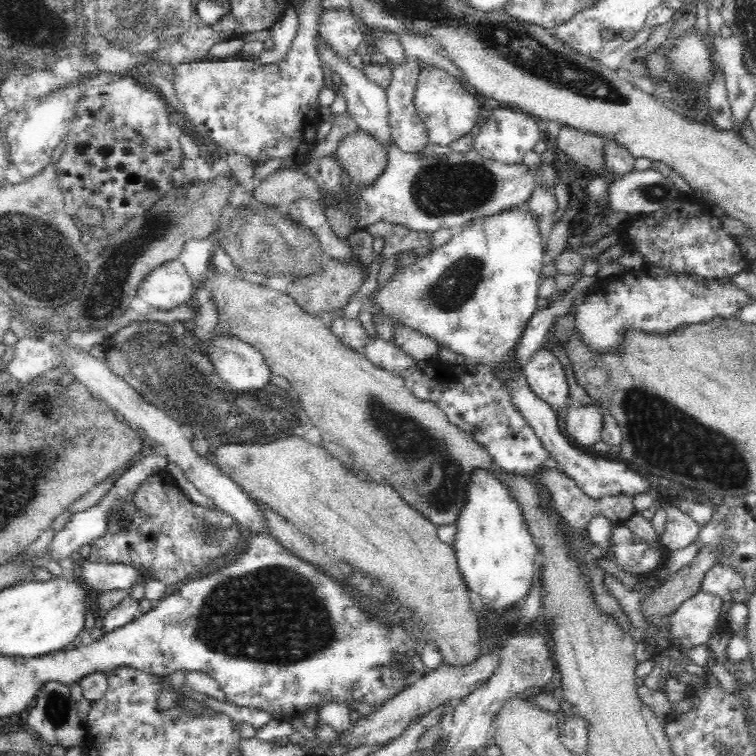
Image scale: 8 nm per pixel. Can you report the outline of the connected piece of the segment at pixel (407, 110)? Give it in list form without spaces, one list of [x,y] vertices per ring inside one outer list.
[[[407,57],[406,62],[393,65],[391,83],[385,89],[389,107],[388,118],[391,128],[391,139],[400,150],[423,156],[422,150],[430,142],[429,134],[424,123],[416,116],[416,110],[413,104],[418,73],[421,69],[419,64],[420,62],[415,58]]]

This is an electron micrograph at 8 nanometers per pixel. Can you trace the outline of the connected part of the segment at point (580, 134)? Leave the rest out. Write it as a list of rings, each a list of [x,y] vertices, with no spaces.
[[[562,126],[556,138],[558,148],[567,154],[575,165],[592,177],[607,174],[603,161],[605,141],[604,137],[597,134],[568,126]]]

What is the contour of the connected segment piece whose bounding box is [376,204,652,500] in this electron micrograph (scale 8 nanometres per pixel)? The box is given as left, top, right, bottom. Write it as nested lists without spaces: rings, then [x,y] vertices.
[[[525,205],[514,207],[489,217],[479,218],[471,226],[453,233],[451,240],[444,246],[434,249],[434,254],[418,258],[414,264],[406,266],[402,274],[392,274],[392,280],[378,292],[378,307],[388,321],[402,320],[404,327],[410,327],[426,335],[439,344],[446,344],[450,350],[468,358],[466,364],[480,366],[481,371],[492,372],[504,389],[510,393],[512,405],[522,413],[526,423],[535,432],[548,455],[558,463],[558,469],[574,480],[578,489],[594,500],[606,496],[628,495],[632,498],[650,495],[651,484],[628,470],[624,462],[608,460],[604,457],[591,457],[571,446],[571,443],[558,428],[556,411],[537,394],[532,392],[523,375],[522,368],[515,366],[515,346],[524,332],[533,312],[536,312],[538,280],[544,268],[546,244],[540,234],[540,228],[530,209]]]

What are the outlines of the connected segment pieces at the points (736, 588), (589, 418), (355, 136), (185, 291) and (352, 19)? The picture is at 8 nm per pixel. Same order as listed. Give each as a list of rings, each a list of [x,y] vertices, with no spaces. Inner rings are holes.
[[[714,565],[707,573],[704,573],[699,590],[715,594],[723,602],[746,603],[748,598],[748,591],[745,589],[740,573],[724,565]]]
[[[595,405],[573,408],[566,418],[566,434],[578,446],[592,446],[601,440],[604,426],[602,410]]]
[[[360,127],[339,141],[336,155],[347,179],[358,188],[371,185],[387,168],[387,149]]]
[[[178,260],[164,262],[162,266],[150,271],[137,290],[138,298],[157,308],[172,310],[187,302],[196,292],[187,270]]]
[[[325,9],[324,14],[320,16],[320,24],[318,24],[319,37],[326,41],[328,48],[336,53],[336,56],[346,59],[359,51],[363,42],[363,30],[357,21],[357,18],[346,11],[346,9]]]

